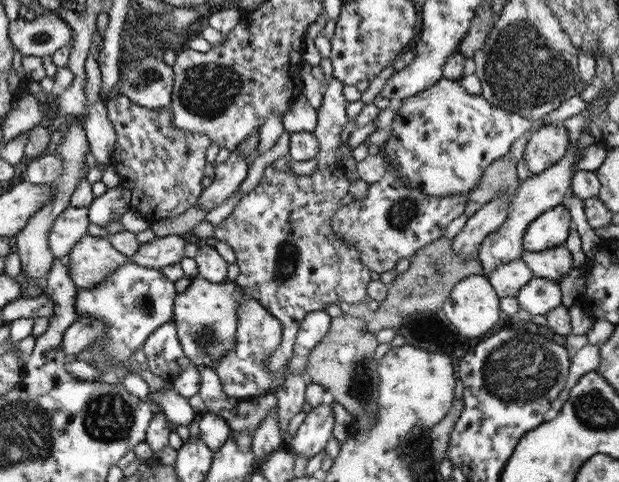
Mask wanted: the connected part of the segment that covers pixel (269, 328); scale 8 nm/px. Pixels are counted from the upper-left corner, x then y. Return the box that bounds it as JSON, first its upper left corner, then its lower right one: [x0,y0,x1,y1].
[216,296,309,399]

